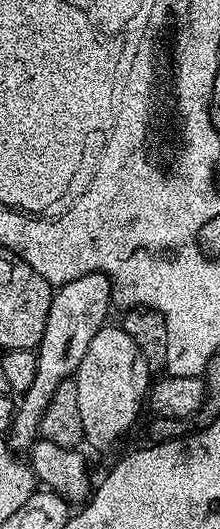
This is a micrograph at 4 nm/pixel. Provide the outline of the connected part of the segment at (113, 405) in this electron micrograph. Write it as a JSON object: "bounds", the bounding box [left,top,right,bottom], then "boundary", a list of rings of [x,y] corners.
{"bounds":[76,325,151,447],"boundary":[[[106,325],[95,333],[95,338],[79,361],[79,369],[76,373],[77,388],[79,389],[79,417],[83,420],[84,442],[93,447],[109,447],[116,439],[121,439],[137,423],[137,414],[147,399],[147,392],[151,386],[151,372],[145,352],[135,345],[135,341],[120,325]]]}

